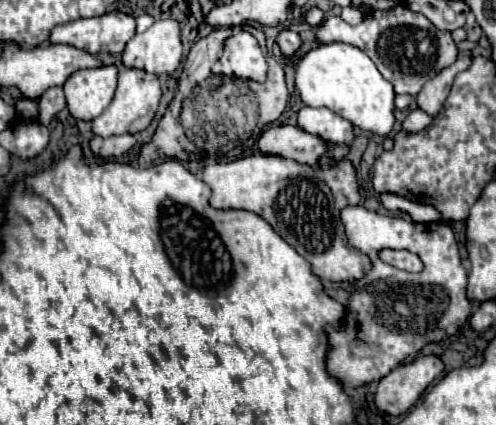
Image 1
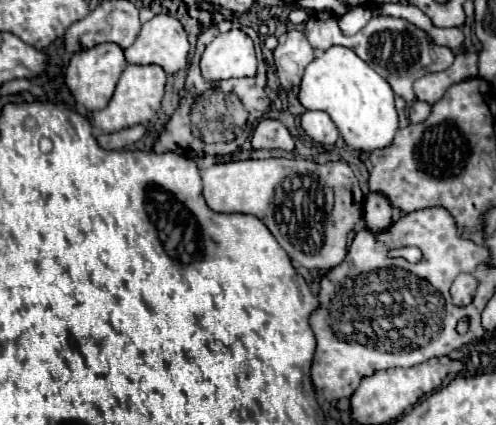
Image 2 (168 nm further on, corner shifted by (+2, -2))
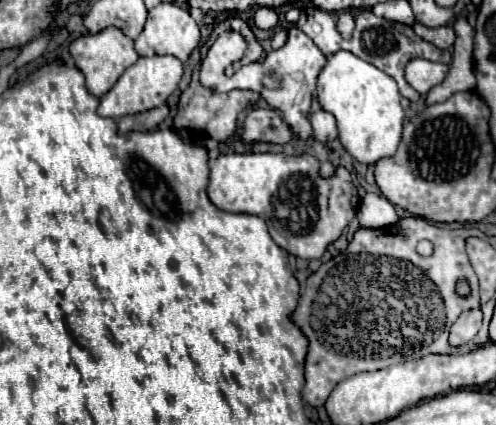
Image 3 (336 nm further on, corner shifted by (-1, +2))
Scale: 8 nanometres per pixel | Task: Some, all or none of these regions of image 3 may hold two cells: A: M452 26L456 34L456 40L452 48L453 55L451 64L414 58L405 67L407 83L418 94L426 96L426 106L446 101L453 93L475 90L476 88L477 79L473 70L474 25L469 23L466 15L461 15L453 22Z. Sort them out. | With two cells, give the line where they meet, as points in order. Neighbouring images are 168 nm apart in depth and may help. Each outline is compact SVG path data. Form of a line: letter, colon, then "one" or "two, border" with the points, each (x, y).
A: two, border (450, 64), (444, 78), (426, 95)

